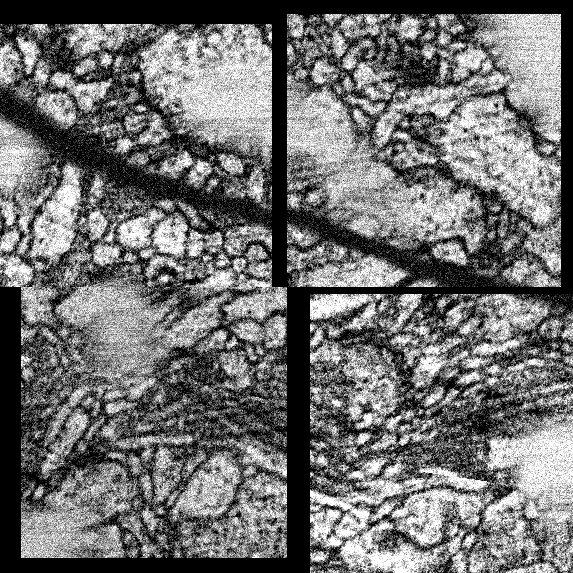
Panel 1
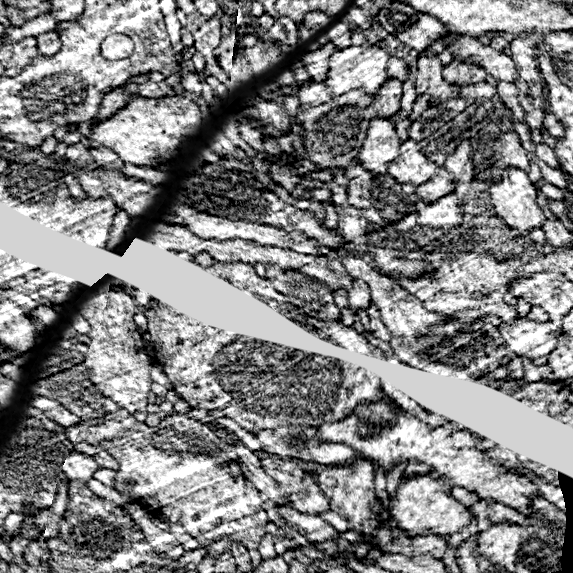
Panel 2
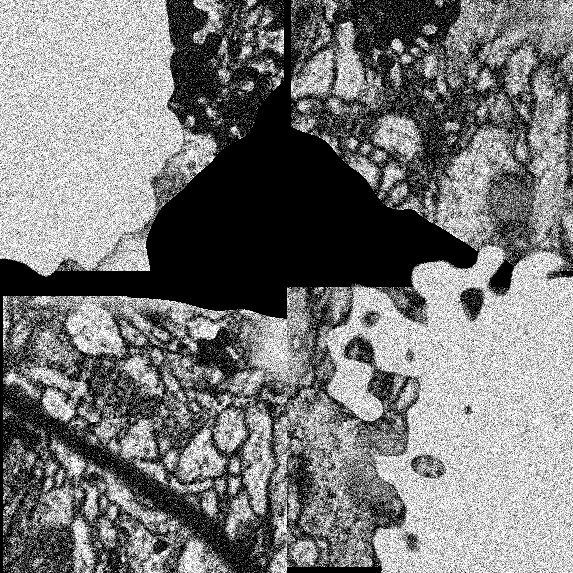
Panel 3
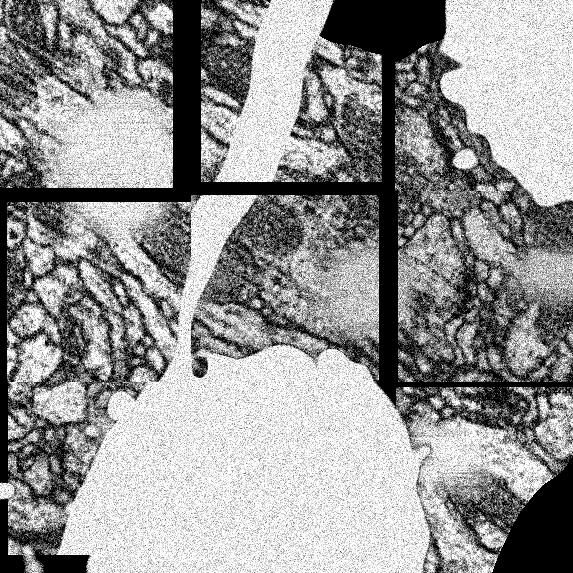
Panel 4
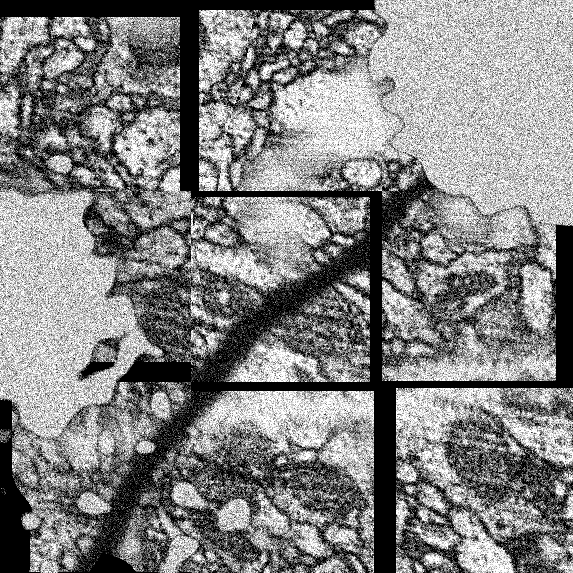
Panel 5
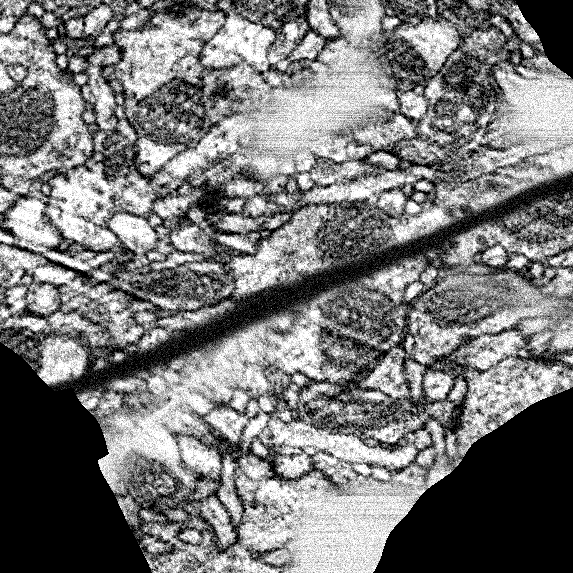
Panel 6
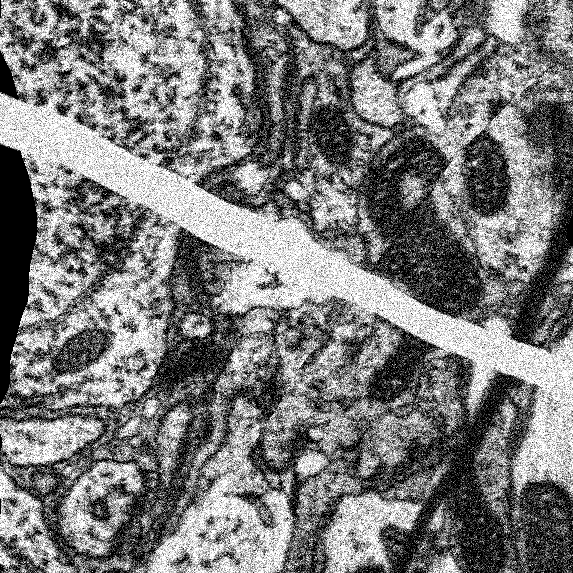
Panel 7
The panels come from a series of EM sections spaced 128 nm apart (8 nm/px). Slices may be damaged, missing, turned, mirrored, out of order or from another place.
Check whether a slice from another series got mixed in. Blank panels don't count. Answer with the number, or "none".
7

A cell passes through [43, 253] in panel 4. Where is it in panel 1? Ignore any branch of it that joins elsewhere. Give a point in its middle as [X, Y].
[106, 252]

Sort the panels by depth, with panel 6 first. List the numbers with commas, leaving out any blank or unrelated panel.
6, 5, 4, 3, 2, 1

